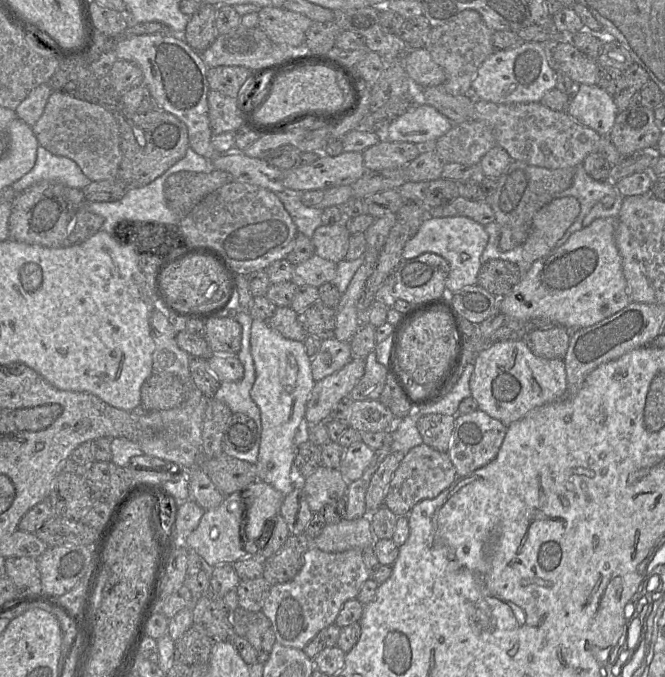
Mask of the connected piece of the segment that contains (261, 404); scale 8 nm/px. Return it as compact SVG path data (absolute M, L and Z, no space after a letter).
M258 319L252 321L250 343L255 365L255 382L250 395L261 414L257 478L286 495L299 480L294 477L297 446L308 440L304 437L304 417L316 383L312 376L311 358L307 355L303 342L283 337L268 322Z

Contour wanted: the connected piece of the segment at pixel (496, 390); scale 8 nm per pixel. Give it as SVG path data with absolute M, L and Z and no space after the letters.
M509 339L497 341L477 355L469 384L471 397L477 402L478 408L508 427L530 410L565 398L567 376L563 360L538 357L522 339Z

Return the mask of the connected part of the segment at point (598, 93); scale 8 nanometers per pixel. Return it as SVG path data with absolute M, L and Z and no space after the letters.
M586 84L576 85L576 94L571 97L566 112L580 124L595 130L603 137L609 135L619 113L614 96L598 85Z

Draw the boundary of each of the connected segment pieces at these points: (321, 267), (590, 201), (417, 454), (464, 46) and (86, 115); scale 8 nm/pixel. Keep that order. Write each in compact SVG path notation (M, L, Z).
M314 254L294 267L292 282L296 286L309 285L319 288L325 283L332 282L336 272L336 263Z
M582 164L575 168L572 185L560 192L559 197L575 197L579 201L580 212L573 224L557 242L556 247L565 244L573 233L583 228L582 222L585 216L607 195L614 197L615 201L623 202L624 197L618 192L615 183L593 179L587 174Z
M422 443L413 447L402 459L390 481L383 506L391 510L397 517L408 515L417 503L436 498L451 486L457 477L456 469L447 452L437 451Z
M464 10L447 23L431 29L425 47L445 72L443 86L446 91L453 95L471 94L472 81L479 67L495 51L493 33L474 10Z
M53 91L42 116L31 128L42 147L74 161L92 182L117 177L121 162L119 125L104 107Z

